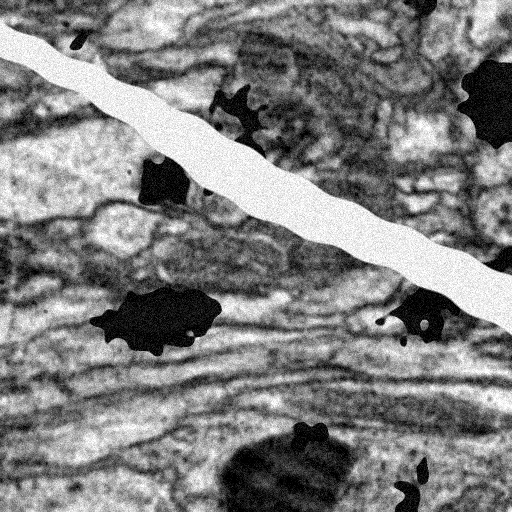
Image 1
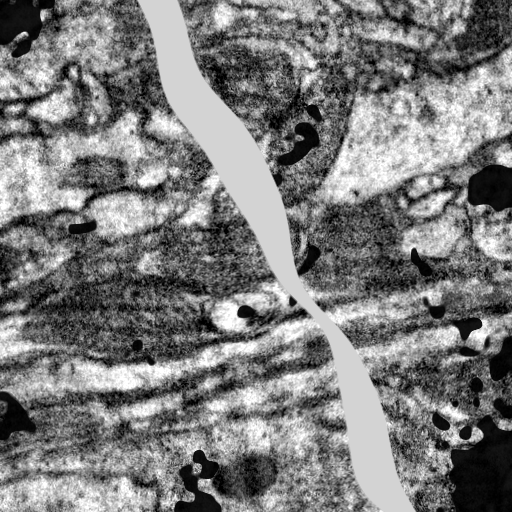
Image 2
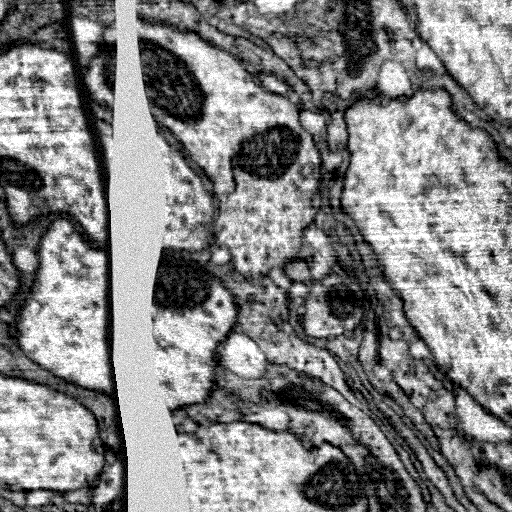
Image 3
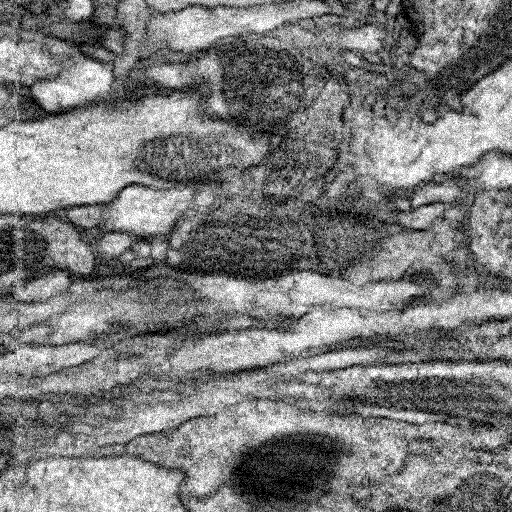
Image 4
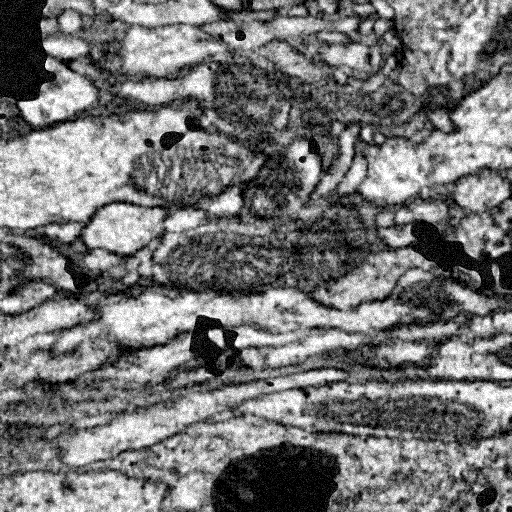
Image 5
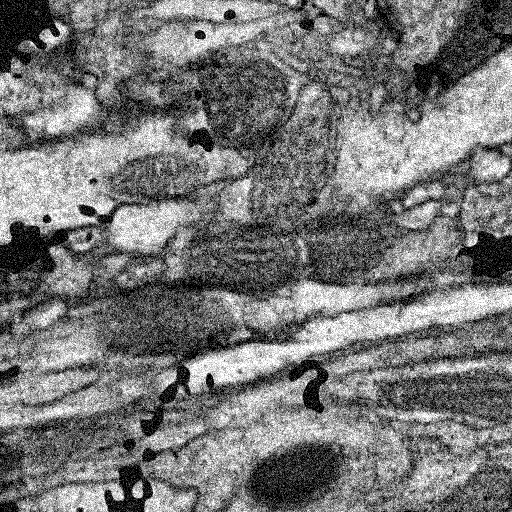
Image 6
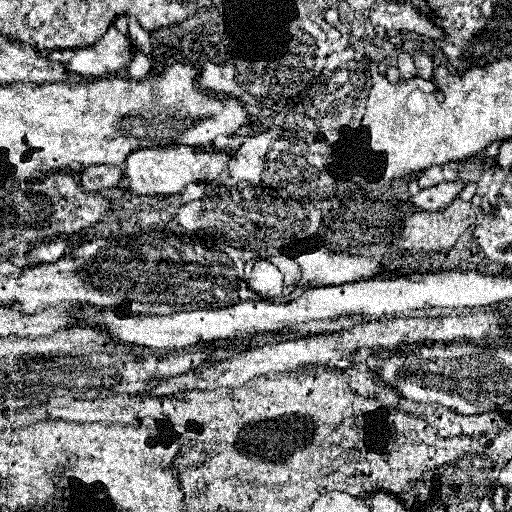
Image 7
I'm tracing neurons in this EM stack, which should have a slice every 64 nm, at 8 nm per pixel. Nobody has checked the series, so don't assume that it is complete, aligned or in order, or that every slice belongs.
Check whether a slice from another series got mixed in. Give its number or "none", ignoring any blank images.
3

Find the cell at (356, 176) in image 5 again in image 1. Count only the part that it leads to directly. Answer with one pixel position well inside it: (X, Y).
(385, 108)

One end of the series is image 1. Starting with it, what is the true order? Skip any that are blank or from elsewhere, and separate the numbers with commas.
1, 5, 4, 6, 7, 2

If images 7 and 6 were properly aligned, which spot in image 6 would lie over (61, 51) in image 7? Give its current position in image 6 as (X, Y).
(34, 117)

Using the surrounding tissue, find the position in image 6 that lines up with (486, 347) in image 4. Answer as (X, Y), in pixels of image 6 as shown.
(487, 342)

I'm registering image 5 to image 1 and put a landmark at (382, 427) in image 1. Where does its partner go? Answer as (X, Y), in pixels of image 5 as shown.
(374, 433)

